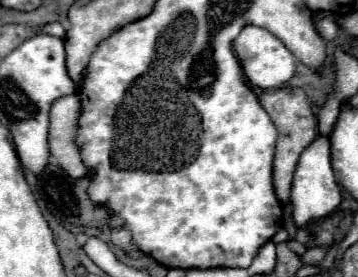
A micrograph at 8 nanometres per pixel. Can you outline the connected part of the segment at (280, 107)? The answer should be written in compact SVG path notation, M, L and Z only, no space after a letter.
M283 88L283 90L271 90L271 92L263 92L263 96L259 98L261 106L265 108L265 112L271 116L271 122L275 124L279 138L277 138L277 148L275 148L275 166L273 166L273 186L275 186L275 194L281 202L287 202L291 198L291 182L293 182L293 174L295 174L295 164L299 162L301 152L315 140L317 136L317 128L303 128L303 118L307 118L311 114L311 102L307 98L307 94L301 88Z

